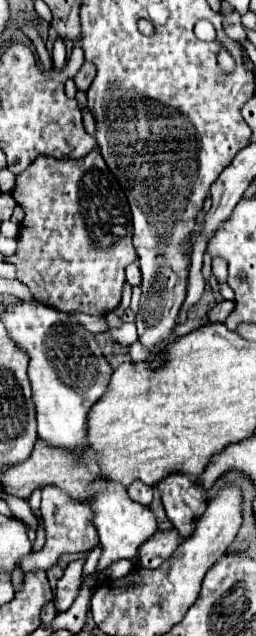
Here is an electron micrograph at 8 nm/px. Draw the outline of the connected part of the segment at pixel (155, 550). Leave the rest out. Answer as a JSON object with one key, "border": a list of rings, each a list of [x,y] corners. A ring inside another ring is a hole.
{"border":[[[156,530],[152,538],[140,544],[136,564],[142,568],[158,568],[178,546],[178,532],[176,530]]]}

